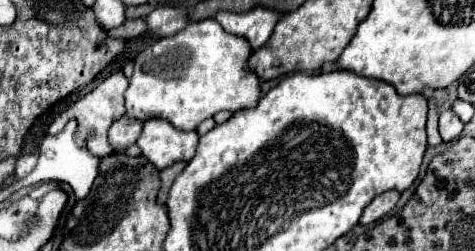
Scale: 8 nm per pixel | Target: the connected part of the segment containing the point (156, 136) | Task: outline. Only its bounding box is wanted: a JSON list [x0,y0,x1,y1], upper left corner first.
[137,119,199,171]

